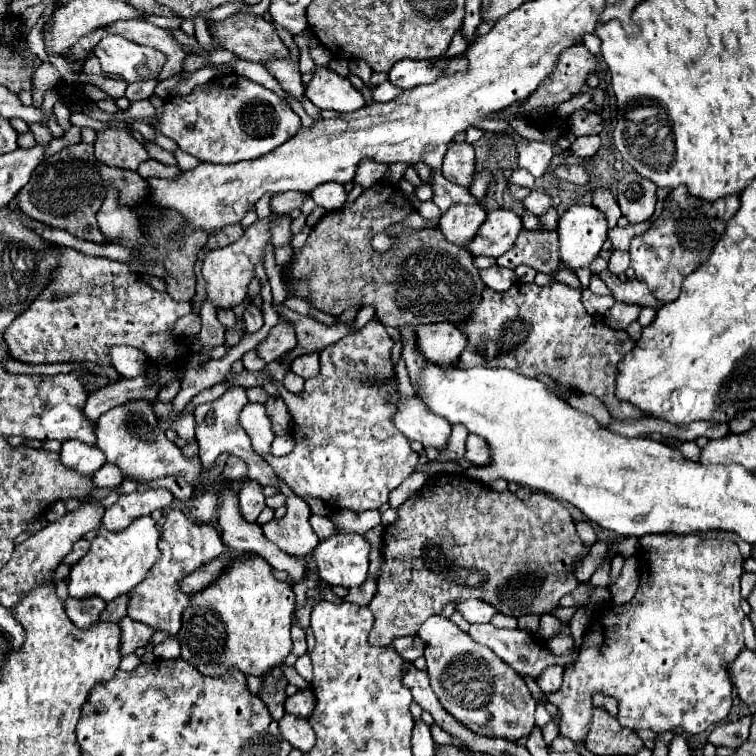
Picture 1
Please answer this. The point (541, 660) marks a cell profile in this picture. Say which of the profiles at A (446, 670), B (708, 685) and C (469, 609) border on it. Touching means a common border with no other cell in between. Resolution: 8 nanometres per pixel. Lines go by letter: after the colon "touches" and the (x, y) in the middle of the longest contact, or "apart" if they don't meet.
A: touches (496, 655)
B: touches (570, 663)
C: touches (480, 622)

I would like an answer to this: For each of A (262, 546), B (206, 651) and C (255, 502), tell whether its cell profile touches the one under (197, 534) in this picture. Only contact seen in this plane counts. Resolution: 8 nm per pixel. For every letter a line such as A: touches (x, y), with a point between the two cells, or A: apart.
A: touches (222, 542)
B: touches (182, 615)
C: apart

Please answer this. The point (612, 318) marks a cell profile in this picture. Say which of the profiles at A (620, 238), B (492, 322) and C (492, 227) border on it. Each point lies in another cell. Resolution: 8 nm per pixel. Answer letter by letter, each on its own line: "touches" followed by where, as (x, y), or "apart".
A: apart
B: touches (608, 325)
C: apart

